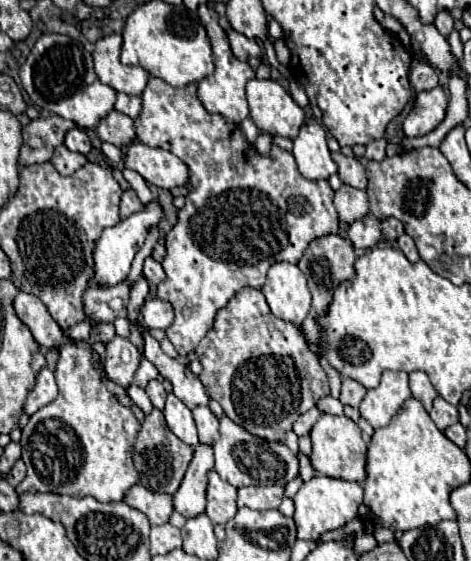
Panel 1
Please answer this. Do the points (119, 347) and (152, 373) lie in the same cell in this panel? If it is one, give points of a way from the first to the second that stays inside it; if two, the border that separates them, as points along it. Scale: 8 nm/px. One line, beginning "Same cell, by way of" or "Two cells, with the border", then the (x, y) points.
Two cells, with the border (134, 383), (135, 373), (138, 370), (138, 366), (140, 366), (142, 354)

